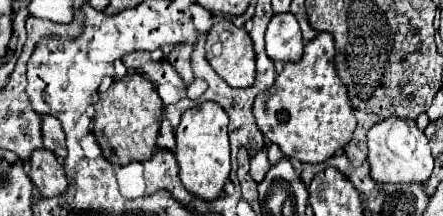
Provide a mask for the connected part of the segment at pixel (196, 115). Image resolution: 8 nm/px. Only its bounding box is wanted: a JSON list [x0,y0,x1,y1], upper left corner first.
[174,101,230,199]

